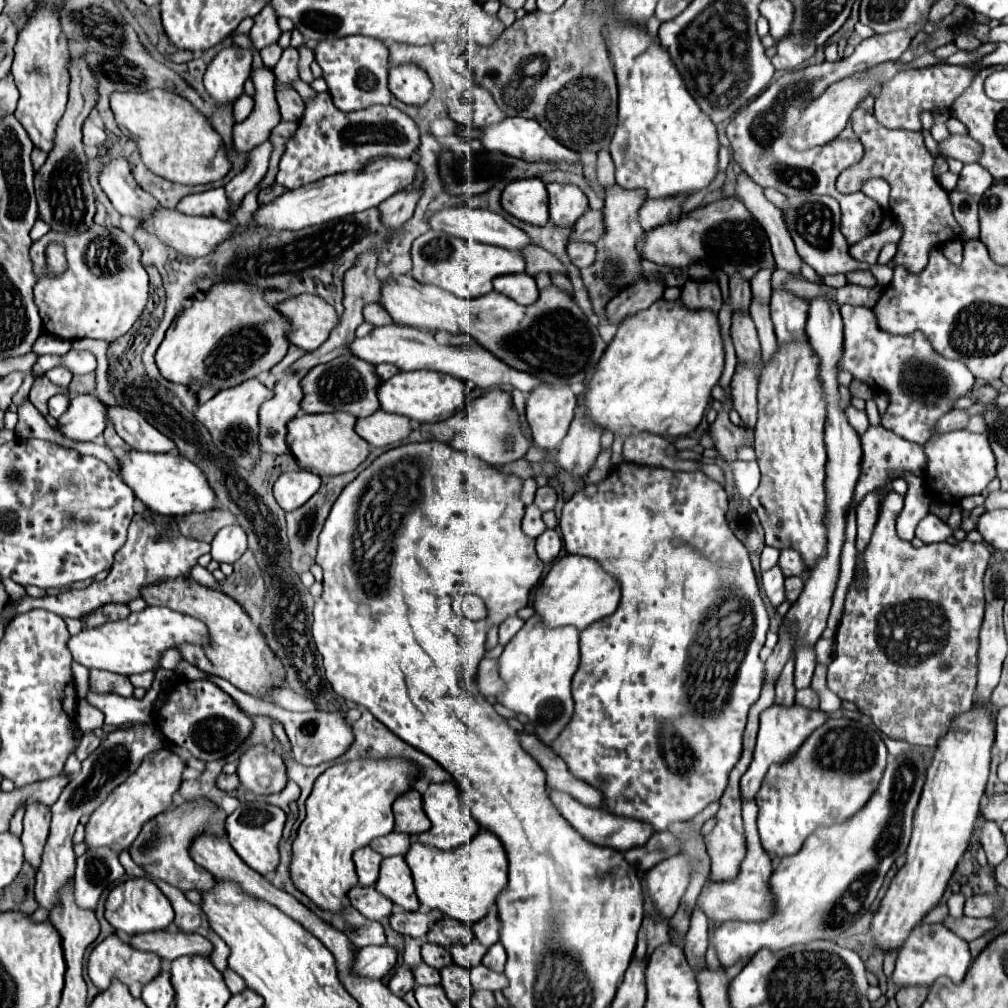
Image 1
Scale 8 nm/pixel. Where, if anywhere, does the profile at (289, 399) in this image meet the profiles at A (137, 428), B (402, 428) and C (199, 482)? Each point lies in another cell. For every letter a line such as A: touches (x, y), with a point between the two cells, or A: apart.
A: apart
B: apart
C: apart

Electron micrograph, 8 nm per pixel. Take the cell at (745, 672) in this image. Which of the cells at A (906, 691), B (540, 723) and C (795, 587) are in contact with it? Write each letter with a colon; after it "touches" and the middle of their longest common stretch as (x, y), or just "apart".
A: apart
B: touches (570, 689)
C: apart

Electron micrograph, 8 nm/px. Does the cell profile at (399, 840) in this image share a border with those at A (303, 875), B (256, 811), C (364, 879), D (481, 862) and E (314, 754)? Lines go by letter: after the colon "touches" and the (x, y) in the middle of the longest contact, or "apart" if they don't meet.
A: touches (380, 835)
B: apart
C: touches (375, 850)
D: touches (408, 847)
E: apart

